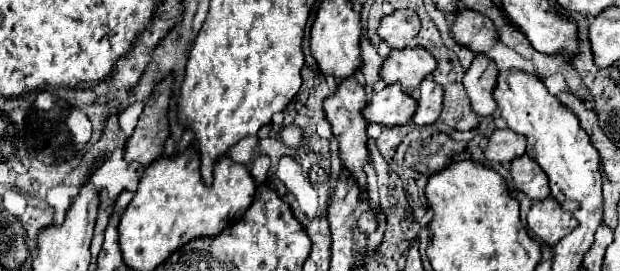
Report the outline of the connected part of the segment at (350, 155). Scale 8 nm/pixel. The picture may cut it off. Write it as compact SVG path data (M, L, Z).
M348 77L344 79L338 89L324 101L324 111L326 111L326 117L332 125L332 131L340 143L340 161L342 161L342 167L348 169L352 173L352 177L358 181L358 185L362 187L362 197L366 199L366 175L362 171L362 165L364 161L370 159L368 155L368 149L366 149L366 121L362 117L362 107L368 103L366 99L366 93L364 93L364 85L358 83L356 77Z

